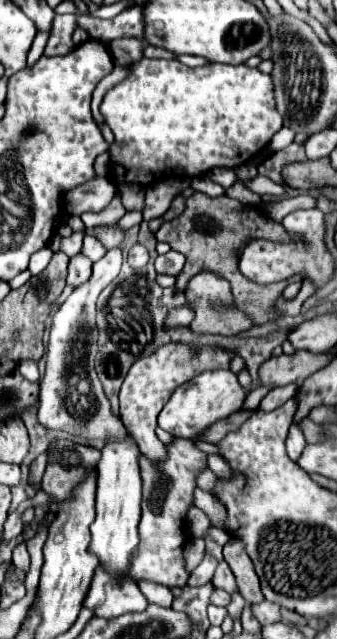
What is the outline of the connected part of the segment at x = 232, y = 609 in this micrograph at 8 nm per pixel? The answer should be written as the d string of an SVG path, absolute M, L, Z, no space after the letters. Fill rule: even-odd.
M237 592L237 594L233 594L233 600L231 600L231 604L227 606L229 616L231 616L233 620L239 620L239 618L241 618L241 610L243 610L243 606L245 606L243 596L241 596L239 592Z

